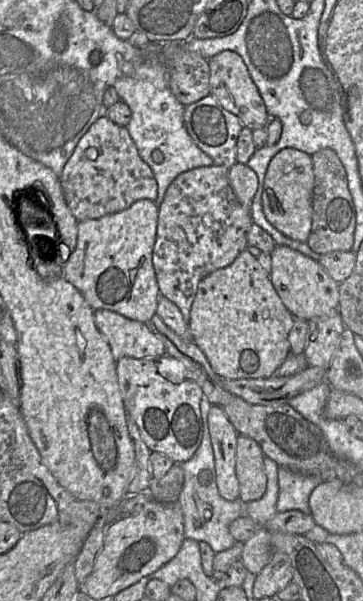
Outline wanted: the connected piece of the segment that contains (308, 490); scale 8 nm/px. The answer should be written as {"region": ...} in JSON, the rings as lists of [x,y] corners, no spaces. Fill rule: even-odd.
{"region":[[[279,467],[277,512],[299,510],[310,514],[309,497],[322,482],[317,476],[304,475],[287,467]]]}

